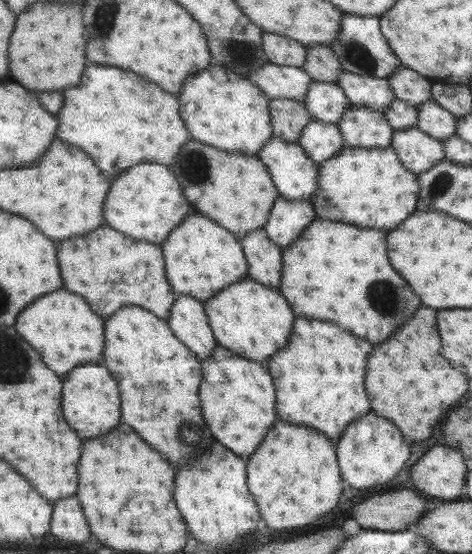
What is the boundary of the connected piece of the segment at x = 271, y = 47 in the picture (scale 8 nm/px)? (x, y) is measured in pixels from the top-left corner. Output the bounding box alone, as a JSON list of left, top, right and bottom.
[262,32,306,67]

